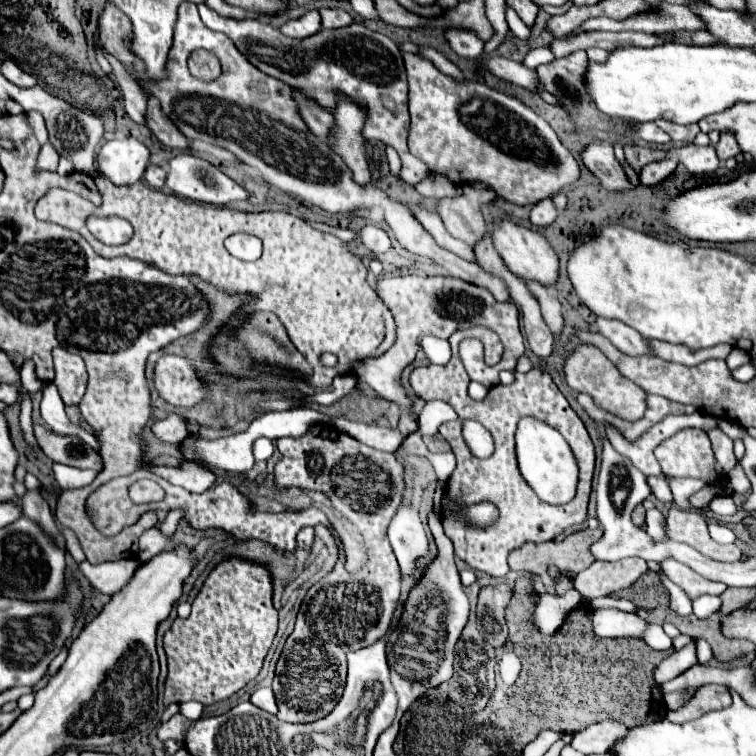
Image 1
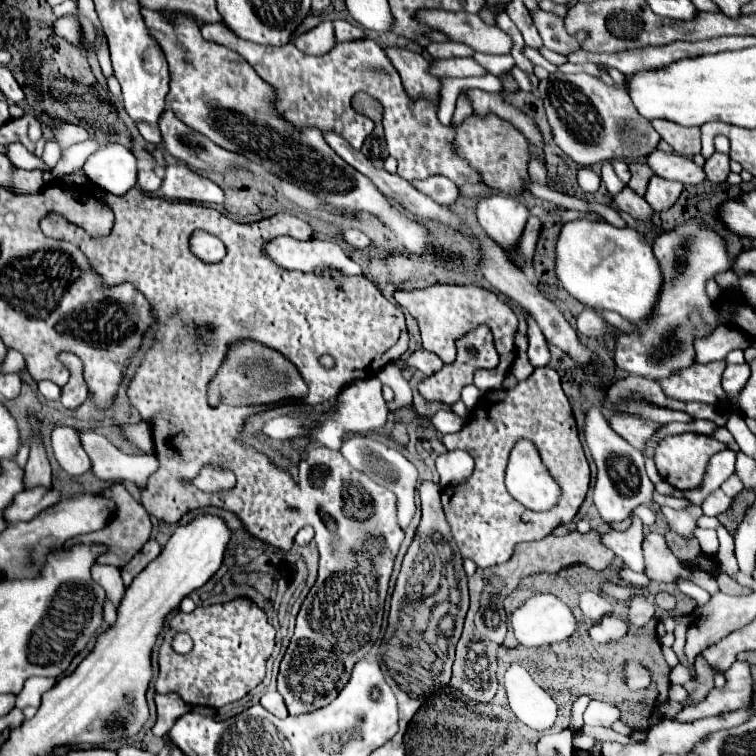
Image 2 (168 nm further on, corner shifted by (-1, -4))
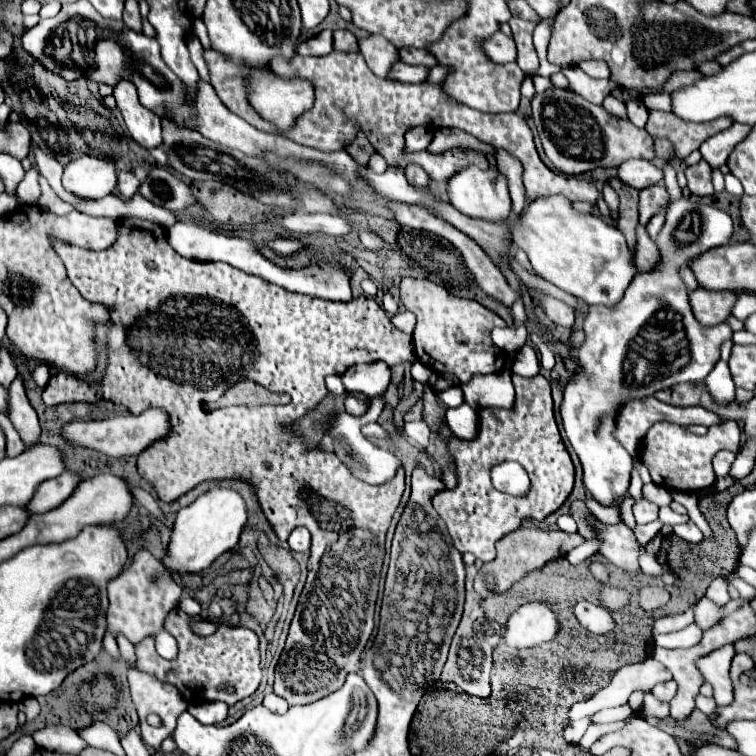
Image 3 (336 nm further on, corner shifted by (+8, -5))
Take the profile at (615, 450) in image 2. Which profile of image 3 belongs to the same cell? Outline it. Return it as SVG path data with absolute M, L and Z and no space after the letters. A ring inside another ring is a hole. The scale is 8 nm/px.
M680 197L678 201L670 203L666 223L656 239L656 247L662 253L662 263L654 267L654 271L646 271L646 275L638 273L630 287L624 293L624 299L618 303L616 309L610 307L590 307L584 317L584 333L586 341L578 351L580 359L580 373L568 383L564 389L564 401L560 407L562 423L568 441L572 443L576 455L580 457L584 469L584 485L588 497L598 501L602 507L612 507L616 501L628 497L630 487L630 471L632 471L632 457L630 453L614 439L614 419L618 407L628 397L648 397L658 389L666 389L686 381L704 381L714 365L720 361L720 347L724 341L732 339L733 331L726 323L713 327L704 327L694 319L694 313L688 305L688 287L680 277L680 269L690 265L690 259L702 255L702 251L710 251L714 247L726 245L732 237L734 223L732 217L712 205Z

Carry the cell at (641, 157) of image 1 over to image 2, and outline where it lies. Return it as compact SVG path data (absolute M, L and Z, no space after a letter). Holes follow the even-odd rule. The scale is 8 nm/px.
M631 162L629 170L631 170L631 180L627 186L631 186L631 190L635 190L639 196L643 196L647 190L649 178L653 176L651 170L647 170L647 164L643 164L643 162Z

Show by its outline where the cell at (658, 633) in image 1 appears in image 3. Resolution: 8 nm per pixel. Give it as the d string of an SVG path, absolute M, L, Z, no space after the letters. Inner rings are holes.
M688 625L674 633L654 636L653 643L661 647L690 647L690 645L696 645L700 639L702 639L702 631L696 625Z

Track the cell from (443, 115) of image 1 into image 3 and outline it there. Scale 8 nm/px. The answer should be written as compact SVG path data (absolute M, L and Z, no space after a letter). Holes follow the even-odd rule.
M370 35L366 39L360 39L360 53L364 55L368 67L378 75L378 77L388 77L390 67L400 61L398 49L394 49L392 43L378 35Z

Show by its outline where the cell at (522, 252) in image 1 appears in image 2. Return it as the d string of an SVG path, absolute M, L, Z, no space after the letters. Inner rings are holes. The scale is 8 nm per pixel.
M491 192L477 204L477 220L481 228L503 250L513 250L523 234L523 226L529 218L529 210L517 198L501 198Z

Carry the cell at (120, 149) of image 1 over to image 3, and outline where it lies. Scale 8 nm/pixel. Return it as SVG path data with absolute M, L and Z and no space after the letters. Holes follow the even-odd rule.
M84 155L64 167L64 187L86 199L100 199L114 193L118 183L116 165L104 157Z

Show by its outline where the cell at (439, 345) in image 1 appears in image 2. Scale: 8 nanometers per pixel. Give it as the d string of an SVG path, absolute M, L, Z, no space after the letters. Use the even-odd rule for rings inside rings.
M415 350L411 356L409 356L409 366L415 366L417 370L421 370L425 376L431 376L431 374L435 374L437 370L441 370L441 366L443 366L443 362L441 362L441 358L437 356L437 354L433 354L433 352L429 352L429 350Z

